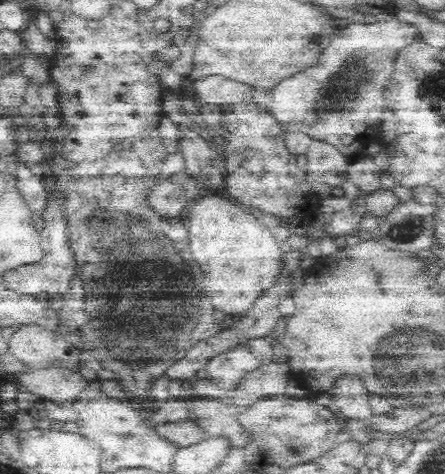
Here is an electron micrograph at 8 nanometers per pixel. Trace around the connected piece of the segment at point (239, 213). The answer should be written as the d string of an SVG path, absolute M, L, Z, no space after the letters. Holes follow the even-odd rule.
M220 194L199 196L192 202L190 210L183 215L188 226L188 244L194 262L200 266L204 276L204 288L212 300L214 308L226 314L246 314L250 306L264 290L274 284L278 274L278 260L283 253L291 250L286 236L292 234L283 218L272 216L272 226L261 222L252 212L248 212L240 202L232 202ZM278 226L279 237L274 237L271 229Z

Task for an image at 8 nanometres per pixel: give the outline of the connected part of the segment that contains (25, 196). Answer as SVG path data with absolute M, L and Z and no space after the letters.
M17 163L17 168L13 174L20 197L28 204L32 213L42 214L42 210L46 206L46 194L48 191L45 188L45 182L22 163Z

